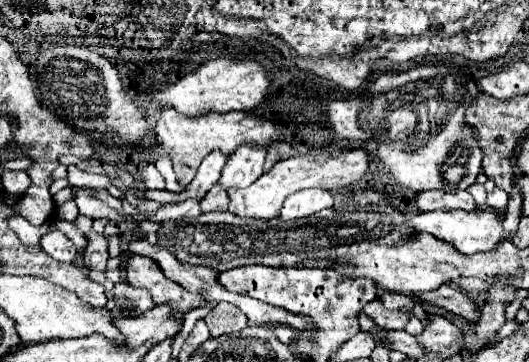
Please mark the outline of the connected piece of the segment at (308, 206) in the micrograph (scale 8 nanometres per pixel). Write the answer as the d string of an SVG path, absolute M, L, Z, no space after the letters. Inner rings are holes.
M305 188L295 194L291 194L283 208L281 208L281 218L303 218L321 212L323 208L333 206L333 194L323 188Z

